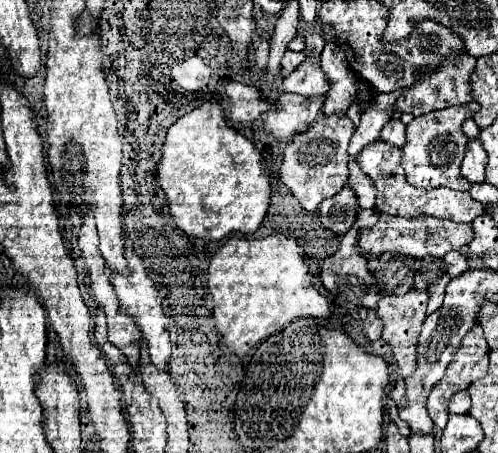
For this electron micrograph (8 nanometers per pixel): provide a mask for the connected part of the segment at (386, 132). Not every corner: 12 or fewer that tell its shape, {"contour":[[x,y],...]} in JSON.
{"contour":[[399,119],[381,129],[379,139],[389,145],[405,145],[405,125]]}

